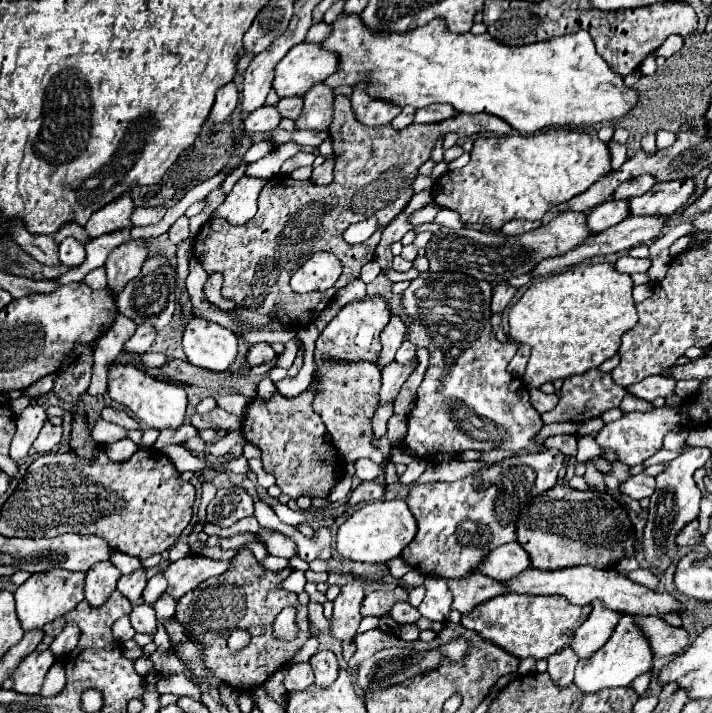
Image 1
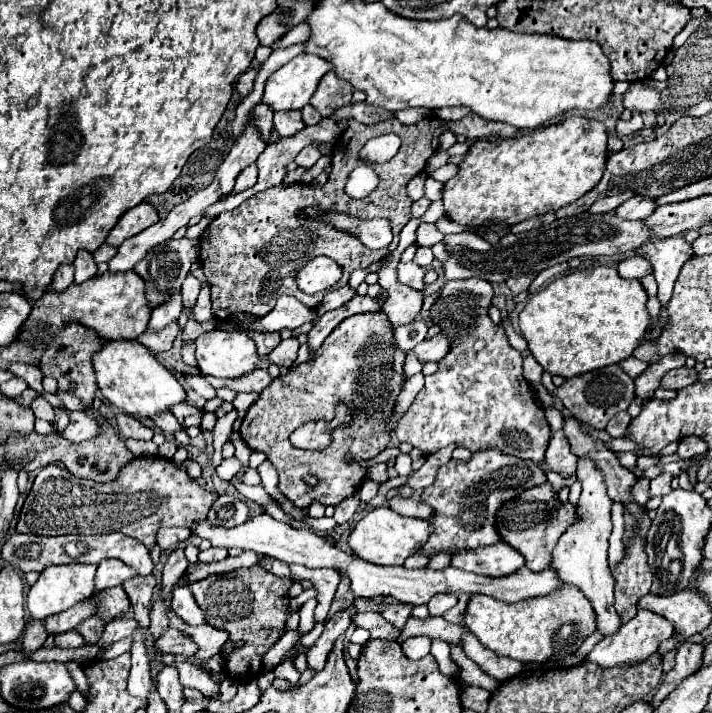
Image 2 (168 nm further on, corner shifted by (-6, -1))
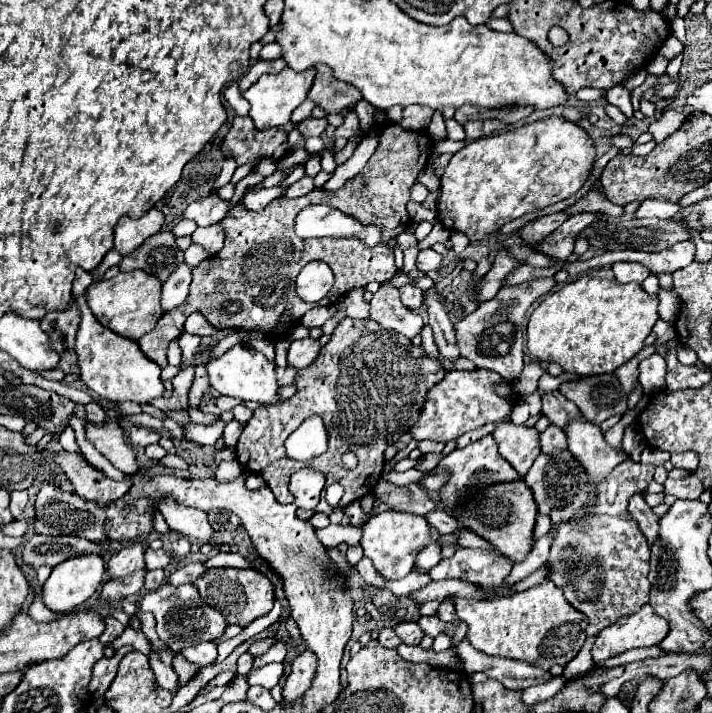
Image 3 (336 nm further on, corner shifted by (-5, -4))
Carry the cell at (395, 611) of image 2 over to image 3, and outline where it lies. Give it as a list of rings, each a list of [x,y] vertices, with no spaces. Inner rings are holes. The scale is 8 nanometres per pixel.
[[[399,621],[393,629],[395,629],[395,633],[401,637],[401,641],[405,645],[419,645],[421,639],[425,637],[421,627],[417,623],[411,623],[411,621]]]

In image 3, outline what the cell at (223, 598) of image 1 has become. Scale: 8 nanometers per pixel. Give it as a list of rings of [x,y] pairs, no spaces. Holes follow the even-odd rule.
[[[207,569],[195,581],[195,587],[199,589],[199,595],[201,599],[205,599],[205,603],[225,615],[229,625],[241,623],[243,627],[247,627],[257,617],[269,613],[275,601],[271,581],[255,569]]]

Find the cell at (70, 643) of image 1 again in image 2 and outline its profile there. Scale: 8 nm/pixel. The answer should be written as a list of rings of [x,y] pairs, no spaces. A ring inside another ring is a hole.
[[[92,616],[92,618],[84,620],[84,622],[80,622],[74,630],[76,630],[78,634],[82,634],[82,638],[84,638],[88,644],[96,644],[96,642],[100,640],[100,634],[102,634],[104,626],[106,626],[106,622],[98,620],[98,618],[94,620],[94,616]]]

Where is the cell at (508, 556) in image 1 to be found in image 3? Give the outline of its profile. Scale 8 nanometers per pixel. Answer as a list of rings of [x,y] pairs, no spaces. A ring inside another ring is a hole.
[[[457,549],[449,559],[441,559],[431,571],[433,581],[461,579],[477,583],[477,587],[497,587],[511,573],[513,563],[503,555],[495,555],[485,549]]]

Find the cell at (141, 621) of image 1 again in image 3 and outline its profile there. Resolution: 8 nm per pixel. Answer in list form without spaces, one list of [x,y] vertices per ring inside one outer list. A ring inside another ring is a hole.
[[[199,643],[181,651],[185,659],[197,665],[213,665],[217,659],[217,645],[215,643]]]

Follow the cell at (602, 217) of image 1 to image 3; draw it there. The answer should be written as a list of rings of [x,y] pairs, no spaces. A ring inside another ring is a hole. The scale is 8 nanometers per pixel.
[[[647,199],[641,203],[637,209],[635,217],[659,217],[659,219],[669,219],[679,211],[679,205],[669,203],[667,199]]]

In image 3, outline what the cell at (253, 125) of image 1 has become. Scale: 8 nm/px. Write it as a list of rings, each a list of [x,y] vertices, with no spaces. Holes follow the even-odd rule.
[[[309,117],[309,119],[301,121],[301,123],[297,123],[295,129],[299,129],[299,133],[303,137],[319,137],[327,129],[327,125],[329,125],[327,119],[313,119],[313,117]]]

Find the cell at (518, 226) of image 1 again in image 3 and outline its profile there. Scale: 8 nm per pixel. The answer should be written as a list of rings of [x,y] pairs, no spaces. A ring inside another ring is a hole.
[[[555,213],[555,215],[541,217],[541,219],[525,225],[523,229],[519,229],[519,235],[529,245],[529,243],[533,243],[533,239],[545,239],[547,235],[551,235],[567,219],[569,219],[567,213]]]

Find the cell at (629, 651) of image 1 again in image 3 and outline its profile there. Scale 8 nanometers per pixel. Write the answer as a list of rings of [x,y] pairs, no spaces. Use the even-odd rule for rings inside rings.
[[[645,605],[635,615],[621,617],[617,623],[605,627],[595,641],[593,661],[605,661],[633,647],[659,645],[669,631],[669,623],[661,619],[653,607]]]

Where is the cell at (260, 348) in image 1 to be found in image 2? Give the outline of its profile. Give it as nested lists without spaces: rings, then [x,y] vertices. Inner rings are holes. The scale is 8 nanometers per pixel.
[[[296,338],[282,340],[282,342],[278,344],[278,348],[274,348],[274,350],[272,350],[268,356],[264,356],[262,360],[268,362],[268,364],[276,364],[276,366],[280,366],[280,368],[288,368],[288,366],[294,364],[294,360],[296,360],[296,356],[298,356],[298,348],[300,348],[300,344],[298,344]]]

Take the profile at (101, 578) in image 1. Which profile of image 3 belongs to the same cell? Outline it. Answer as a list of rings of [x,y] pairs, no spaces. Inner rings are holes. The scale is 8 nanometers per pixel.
[[[131,543],[127,547],[123,547],[117,555],[113,555],[109,559],[109,575],[111,579],[119,579],[119,577],[125,577],[137,569],[143,569],[145,567],[145,561],[143,561],[143,555],[147,551],[149,545],[145,543]]]

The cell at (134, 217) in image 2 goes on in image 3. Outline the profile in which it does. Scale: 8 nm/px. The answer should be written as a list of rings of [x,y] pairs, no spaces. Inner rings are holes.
[[[151,209],[141,219],[129,219],[121,217],[115,227],[115,251],[121,255],[129,255],[133,249],[137,249],[145,239],[159,233],[163,227],[163,213],[159,209]]]

